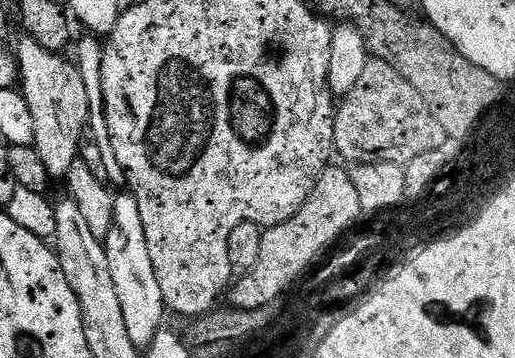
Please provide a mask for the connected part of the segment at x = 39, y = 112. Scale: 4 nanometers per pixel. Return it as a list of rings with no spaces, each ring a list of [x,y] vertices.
[[[22,36],[16,49],[16,61],[20,73],[20,89],[28,100],[28,112],[32,112],[32,121],[36,132],[34,150],[40,152],[40,160],[44,160],[44,168],[48,168],[51,179],[65,180],[70,174],[72,164],[79,161],[80,147],[87,137],[89,124],[88,91],[81,79],[77,65],[70,62],[61,53],[44,48],[34,38]]]

